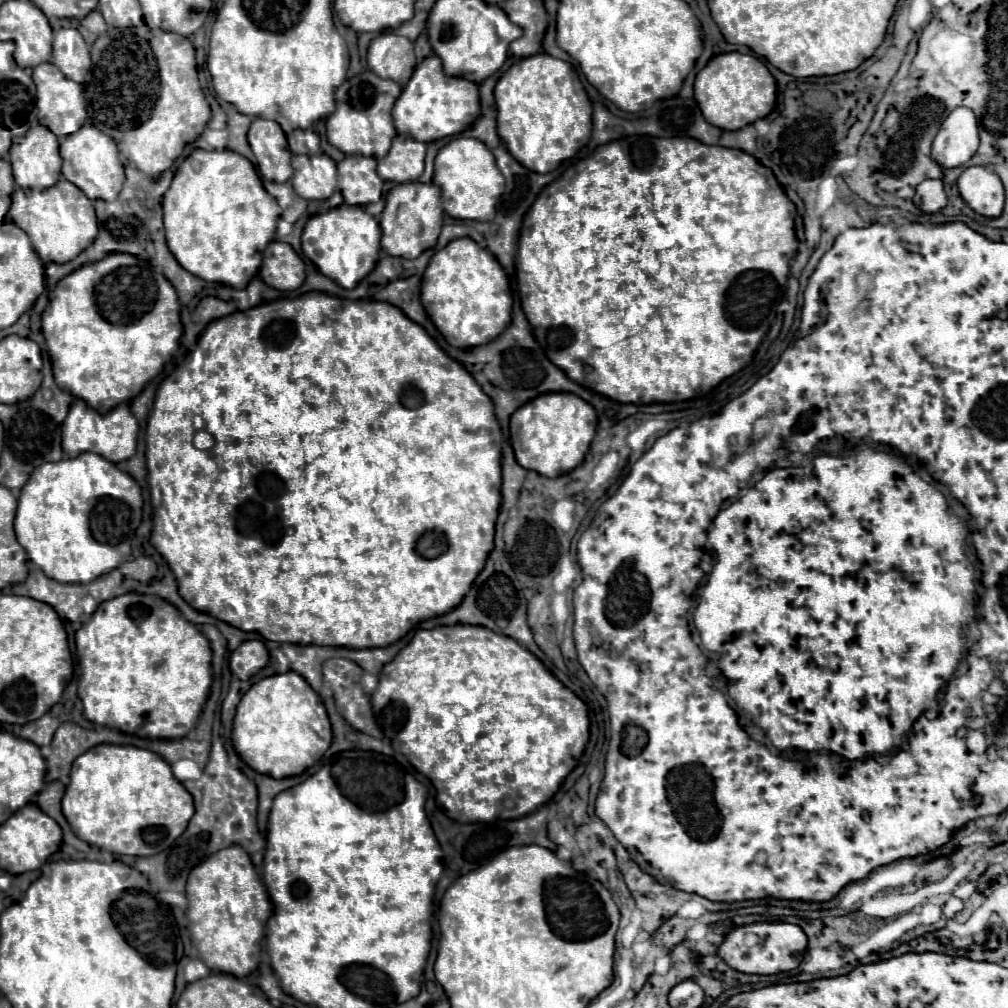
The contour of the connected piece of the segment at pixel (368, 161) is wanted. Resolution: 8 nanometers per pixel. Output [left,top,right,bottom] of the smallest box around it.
[338,156,382,206]

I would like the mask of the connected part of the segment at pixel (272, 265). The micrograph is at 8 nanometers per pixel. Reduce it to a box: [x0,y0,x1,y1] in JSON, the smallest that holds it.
[260,242,306,290]

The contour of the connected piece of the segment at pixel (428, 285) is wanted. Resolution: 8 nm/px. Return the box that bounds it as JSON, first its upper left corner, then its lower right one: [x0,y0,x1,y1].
[422,238,512,348]

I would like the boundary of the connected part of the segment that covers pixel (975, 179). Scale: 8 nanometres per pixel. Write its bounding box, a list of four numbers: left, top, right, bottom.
[958,166,1004,218]

